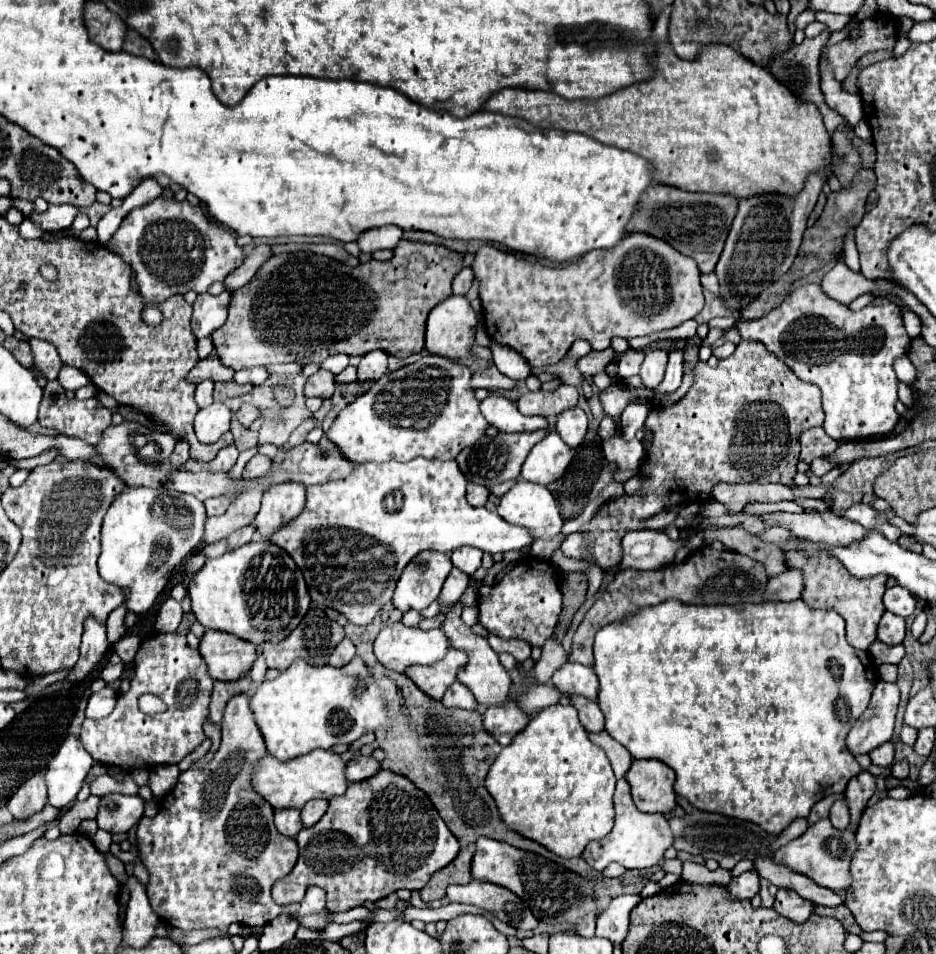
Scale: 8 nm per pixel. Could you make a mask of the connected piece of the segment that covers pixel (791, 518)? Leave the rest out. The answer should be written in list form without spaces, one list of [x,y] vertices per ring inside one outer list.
[[[804,511],[804,513],[764,513],[760,515],[766,525],[782,525],[790,529],[796,537],[822,541],[828,545],[848,545],[850,541],[862,539],[866,529],[858,523],[846,521],[844,517],[834,515],[832,511]]]

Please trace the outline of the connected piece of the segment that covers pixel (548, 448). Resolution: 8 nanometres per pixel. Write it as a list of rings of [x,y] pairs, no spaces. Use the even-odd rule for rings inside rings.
[[[550,431],[542,441],[538,441],[522,465],[520,477],[530,483],[548,485],[558,479],[568,463],[572,461],[570,447],[560,439],[556,431]]]

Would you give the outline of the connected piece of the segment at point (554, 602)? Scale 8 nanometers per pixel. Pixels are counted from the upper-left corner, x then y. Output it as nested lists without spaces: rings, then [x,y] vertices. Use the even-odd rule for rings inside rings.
[[[530,559],[530,563],[518,563],[496,585],[492,585],[488,597],[478,597],[478,619],[490,633],[504,639],[518,637],[538,647],[544,645],[544,641],[552,635],[562,609],[558,583],[552,575],[548,575],[548,571],[544,571],[544,567],[546,565],[540,565],[534,559]]]

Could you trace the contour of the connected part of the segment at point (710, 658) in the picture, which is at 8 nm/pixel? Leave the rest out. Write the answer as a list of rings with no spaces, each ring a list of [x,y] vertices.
[[[668,599],[658,605],[640,609],[622,621],[614,621],[602,627],[594,638],[593,655],[593,668],[600,679],[598,705],[606,715],[606,731],[618,743],[622,743],[634,759],[660,759],[670,769],[674,769],[676,793],[688,799],[696,809],[752,821],[768,833],[782,833],[794,819],[808,817],[814,803],[818,803],[822,797],[844,793],[848,781],[860,773],[860,765],[854,755],[848,753],[844,739],[870,703],[870,695],[876,683],[874,663],[868,655],[862,657],[858,649],[848,645],[844,637],[844,619],[830,609],[816,611],[804,605],[800,599],[792,603],[766,601],[758,605],[744,605],[742,609],[732,605],[692,605]]]

